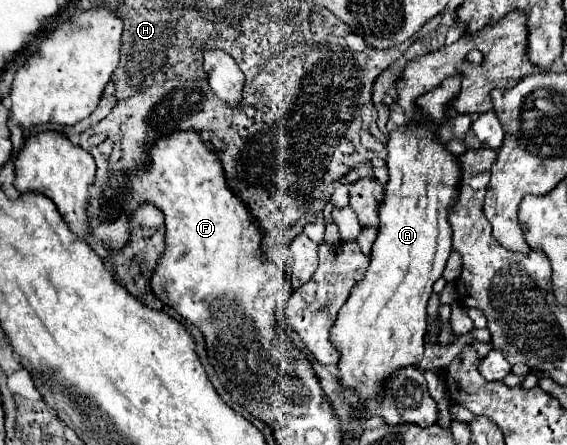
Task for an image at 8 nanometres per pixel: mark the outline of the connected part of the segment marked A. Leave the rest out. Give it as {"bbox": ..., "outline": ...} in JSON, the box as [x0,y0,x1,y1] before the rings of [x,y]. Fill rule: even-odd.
{"bbox":[331,77,461,411],"outline":[[[447,77],[441,87],[417,99],[417,109],[423,113],[421,119],[397,125],[389,133],[389,183],[379,205],[379,235],[371,247],[371,263],[331,327],[331,343],[341,353],[337,365],[339,383],[359,397],[357,411],[363,401],[381,397],[383,383],[395,371],[417,367],[423,359],[427,299],[451,253],[449,213],[461,183],[459,157],[445,149],[439,127],[459,89],[461,77]]]}

